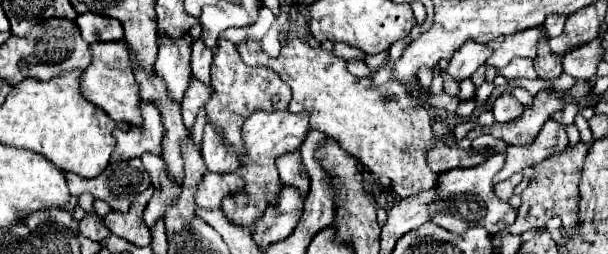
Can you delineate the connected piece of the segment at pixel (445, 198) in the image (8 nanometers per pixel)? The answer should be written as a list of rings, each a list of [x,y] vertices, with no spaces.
[[[492,154],[484,164],[474,168],[452,168],[438,178],[440,196],[432,204],[432,222],[440,224],[452,232],[464,232],[472,224],[488,228],[488,232],[498,234],[518,216],[518,210],[510,206],[508,200],[502,200],[494,192],[494,176],[504,168],[504,154]]]

